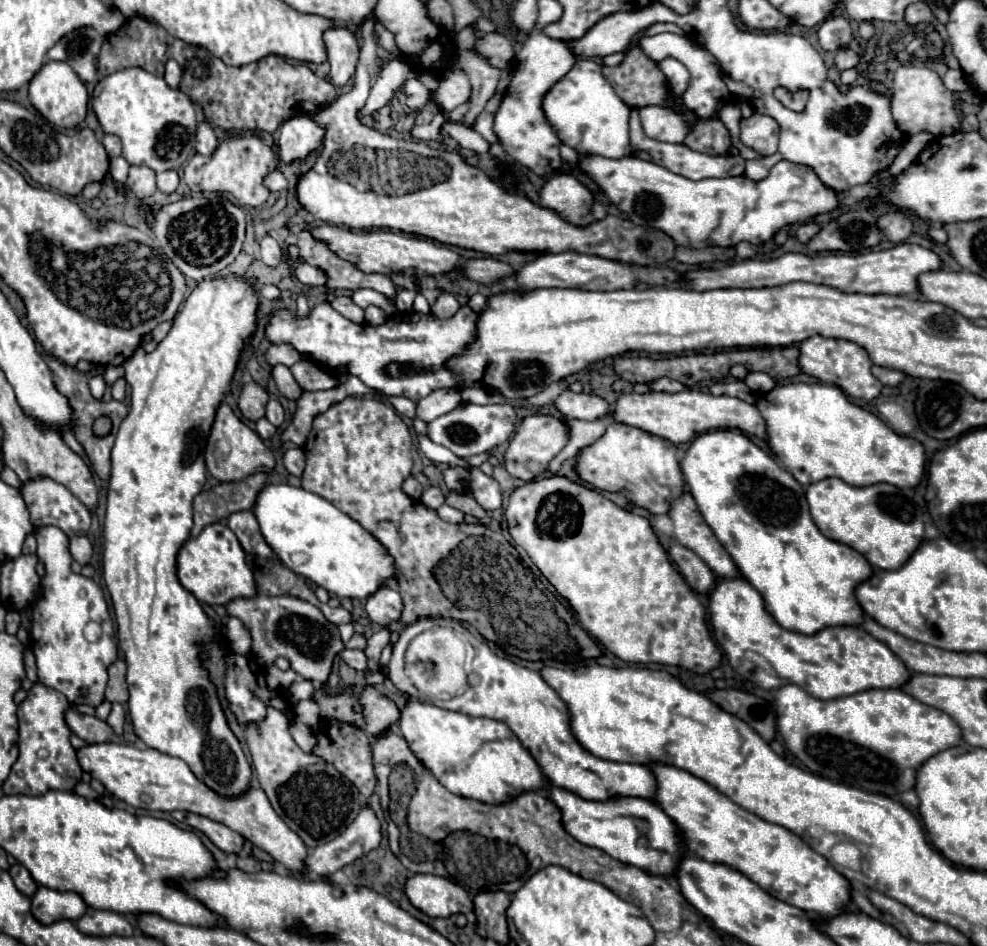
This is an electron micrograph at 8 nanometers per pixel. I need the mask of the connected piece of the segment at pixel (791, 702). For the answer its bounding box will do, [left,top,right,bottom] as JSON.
[775,684,961,796]

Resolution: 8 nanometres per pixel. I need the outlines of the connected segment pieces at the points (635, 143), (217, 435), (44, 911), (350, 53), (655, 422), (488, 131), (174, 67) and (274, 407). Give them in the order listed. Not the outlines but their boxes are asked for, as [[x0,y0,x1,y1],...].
[[631,108,745,180],[205,404,275,482],[31,886,85,924],[325,26,359,86],[609,390,765,444],[471,94,501,144],[165,60,183,88],[267,398,285,426]]

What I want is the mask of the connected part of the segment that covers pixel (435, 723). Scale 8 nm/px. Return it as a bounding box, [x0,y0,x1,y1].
[399,700,547,804]

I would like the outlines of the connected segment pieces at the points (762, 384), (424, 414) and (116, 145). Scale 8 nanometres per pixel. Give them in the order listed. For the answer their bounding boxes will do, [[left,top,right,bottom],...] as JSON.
[[743,372,775,394],[417,388,461,422],[103,134,121,156]]

